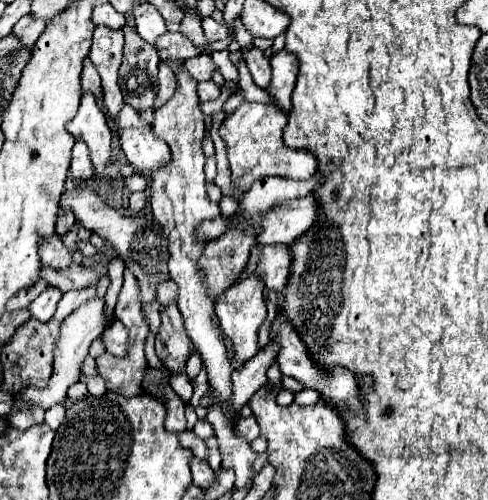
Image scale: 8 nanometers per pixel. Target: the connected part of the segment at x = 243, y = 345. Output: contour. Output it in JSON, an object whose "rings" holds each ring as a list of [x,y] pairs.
{"rings":[[[249,274],[247,280],[241,280],[235,286],[231,286],[217,300],[215,314],[217,314],[219,322],[221,322],[221,328],[223,328],[225,336],[233,342],[233,350],[237,354],[233,358],[233,366],[235,368],[239,368],[243,362],[247,362],[259,350],[259,346],[257,346],[257,330],[259,330],[259,326],[263,324],[263,320],[267,316],[267,308],[265,308],[265,302],[263,302],[263,290],[265,290],[263,276]]]}

